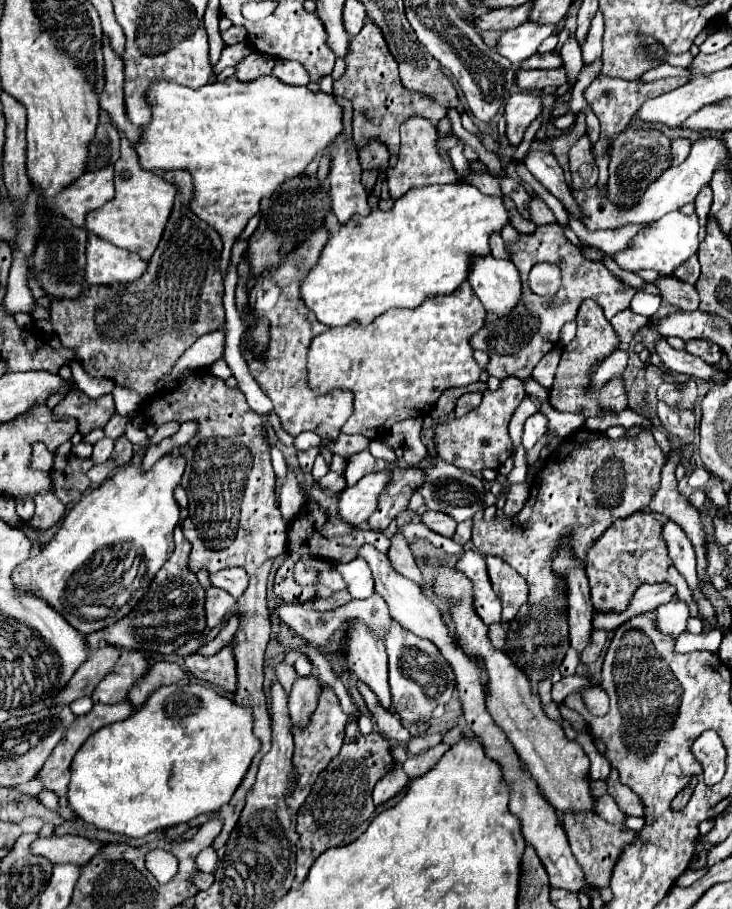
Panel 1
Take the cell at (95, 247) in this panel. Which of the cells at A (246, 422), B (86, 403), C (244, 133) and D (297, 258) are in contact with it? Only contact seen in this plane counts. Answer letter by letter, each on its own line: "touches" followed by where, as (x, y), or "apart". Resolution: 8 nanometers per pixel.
A: apart
B: apart
C: apart
D: apart

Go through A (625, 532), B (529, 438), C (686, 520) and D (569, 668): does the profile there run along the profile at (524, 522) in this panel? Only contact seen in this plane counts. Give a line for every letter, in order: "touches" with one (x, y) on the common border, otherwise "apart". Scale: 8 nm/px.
A: touches (607, 529)
B: apart
C: touches (659, 486)
D: touches (563, 658)

